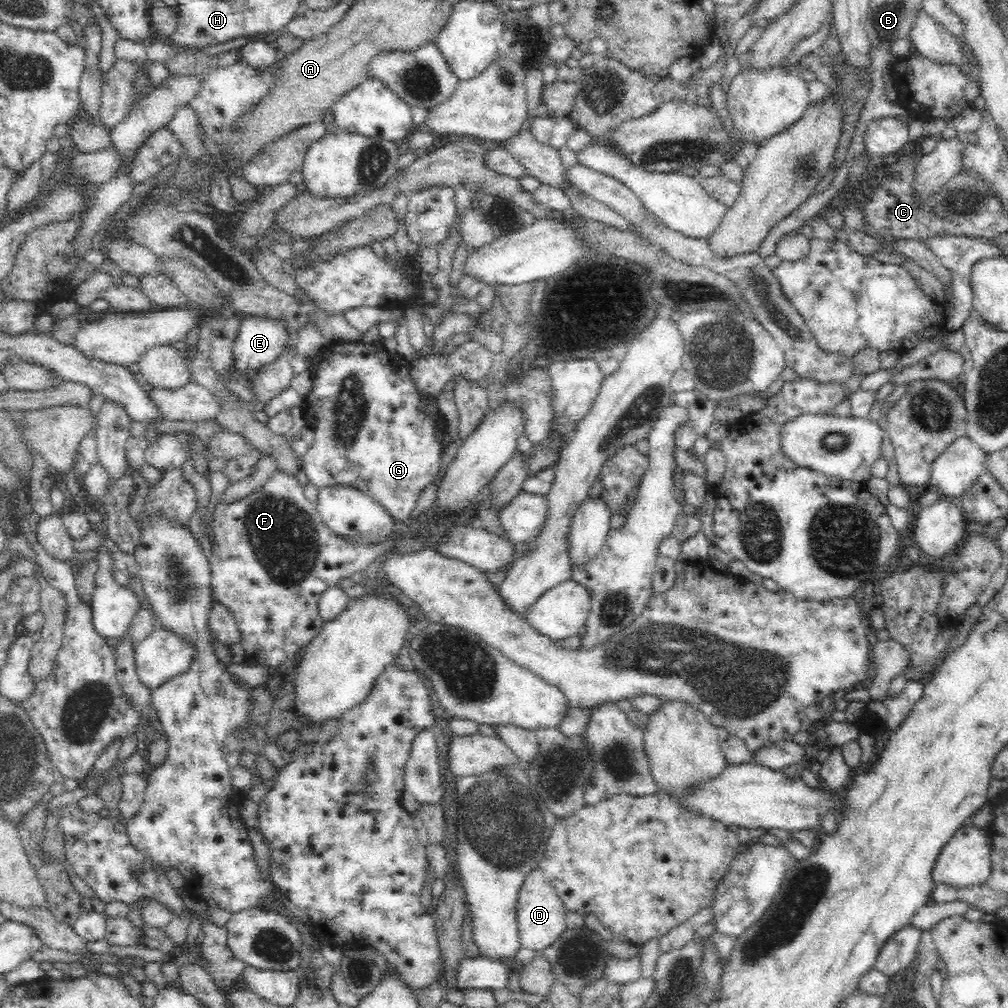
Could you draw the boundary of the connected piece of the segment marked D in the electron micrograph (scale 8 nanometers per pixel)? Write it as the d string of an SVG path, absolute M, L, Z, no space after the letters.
M539 869L532 870L517 894L517 923L519 928L519 940L521 946L538 952L549 948L567 929L565 925L565 906L558 900L554 889L544 879Z

